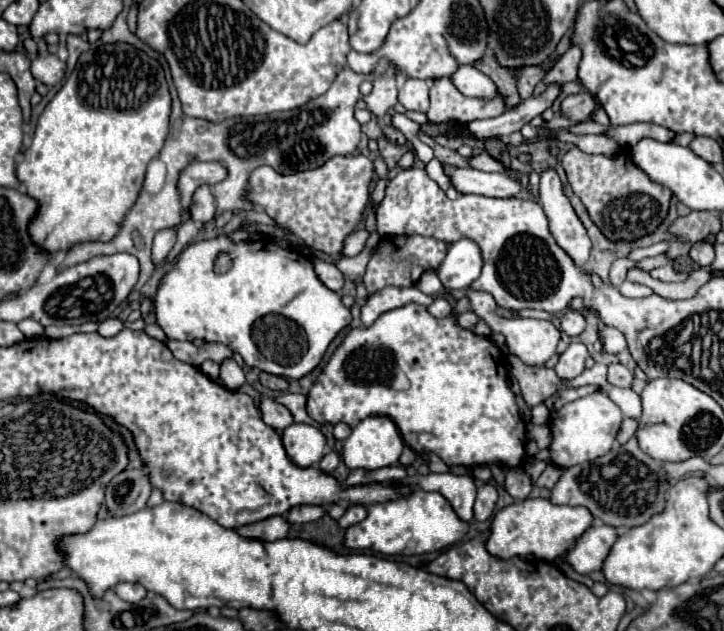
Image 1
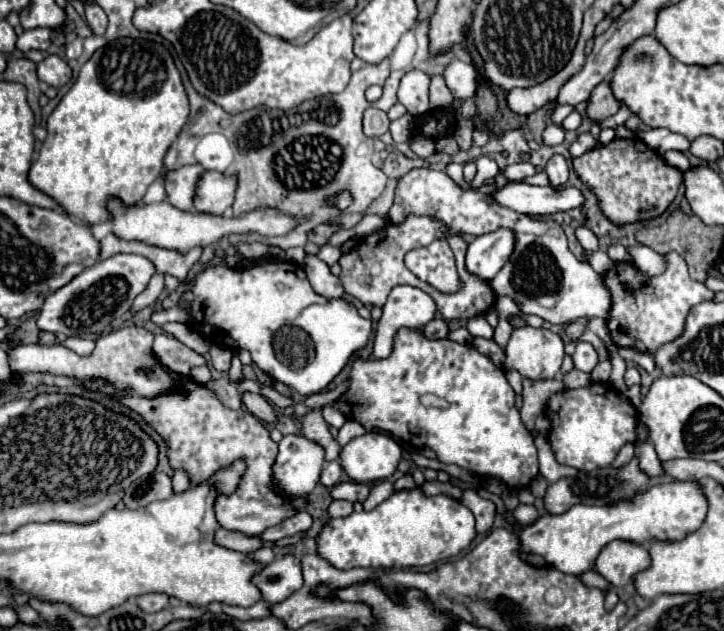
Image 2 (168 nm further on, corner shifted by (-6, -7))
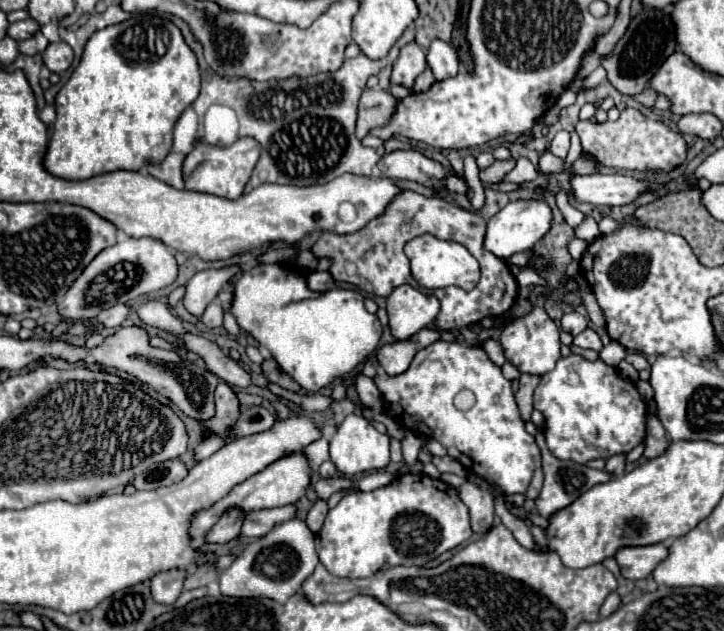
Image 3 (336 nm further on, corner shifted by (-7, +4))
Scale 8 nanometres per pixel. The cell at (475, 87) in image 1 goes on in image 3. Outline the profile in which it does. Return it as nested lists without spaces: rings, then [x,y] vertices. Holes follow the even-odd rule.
[[[441,39],[431,41],[427,49],[427,67],[433,71],[437,81],[455,77],[459,73],[459,59],[455,49]]]

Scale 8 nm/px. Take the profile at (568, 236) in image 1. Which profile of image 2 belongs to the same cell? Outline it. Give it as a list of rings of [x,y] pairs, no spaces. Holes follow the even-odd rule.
[[[552,156],[548,160],[548,166],[546,166],[546,174],[550,178],[550,186],[552,188],[560,188],[566,184],[568,180],[568,166],[566,166],[566,160],[562,156]]]

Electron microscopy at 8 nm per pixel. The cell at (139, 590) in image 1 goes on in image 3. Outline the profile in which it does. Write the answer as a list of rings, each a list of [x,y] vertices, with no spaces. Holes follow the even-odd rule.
[[[171,569],[157,573],[151,579],[151,593],[157,603],[173,603],[181,591],[183,591],[183,581],[187,577],[185,569]]]

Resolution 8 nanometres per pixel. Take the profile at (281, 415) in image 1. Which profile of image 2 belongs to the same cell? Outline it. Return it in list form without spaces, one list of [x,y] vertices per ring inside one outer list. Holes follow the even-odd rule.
[[[246,392],[246,394],[242,394],[242,402],[248,406],[248,410],[250,410],[258,420],[262,420],[262,422],[266,422],[266,424],[274,424],[274,422],[278,420],[272,404],[270,404],[264,396],[260,396],[260,394],[250,394],[250,392]]]

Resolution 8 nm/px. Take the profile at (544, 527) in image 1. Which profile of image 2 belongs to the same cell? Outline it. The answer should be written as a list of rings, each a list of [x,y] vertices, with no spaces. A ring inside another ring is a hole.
[[[670,482],[670,484],[662,484],[662,486],[652,486],[648,492],[638,494],[634,500],[630,502],[620,502],[614,506],[584,506],[584,504],[576,504],[572,506],[568,512],[564,514],[544,514],[540,516],[534,524],[530,526],[522,526],[522,530],[518,532],[518,540],[520,540],[520,552],[524,554],[538,554],[544,556],[546,562],[550,566],[554,566],[556,570],[564,572],[564,574],[582,574],[586,570],[592,570],[594,566],[594,558],[598,556],[598,552],[612,540],[622,538],[622,540],[632,540],[636,544],[644,544],[652,538],[656,540],[680,540],[686,534],[698,530],[706,518],[706,498],[700,492],[696,482]]]

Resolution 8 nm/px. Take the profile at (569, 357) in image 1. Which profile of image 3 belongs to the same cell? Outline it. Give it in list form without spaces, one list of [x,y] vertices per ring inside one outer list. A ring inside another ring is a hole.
[[[587,327],[583,333],[579,333],[579,335],[573,339],[573,343],[579,345],[579,347],[583,347],[583,349],[595,349],[595,351],[601,351],[601,347],[603,347],[599,335],[597,335],[591,327]]]

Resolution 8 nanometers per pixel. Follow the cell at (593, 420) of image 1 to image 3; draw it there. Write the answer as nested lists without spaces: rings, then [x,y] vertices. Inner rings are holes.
[[[567,355],[557,361],[557,367],[543,375],[533,405],[543,413],[543,433],[549,451],[557,459],[569,459],[575,463],[587,463],[595,457],[611,457],[617,453],[629,453],[645,441],[647,435],[647,407],[633,381],[619,375],[617,367],[605,365],[601,359],[589,361],[581,355]],[[587,449],[595,451],[595,457],[587,455]]]

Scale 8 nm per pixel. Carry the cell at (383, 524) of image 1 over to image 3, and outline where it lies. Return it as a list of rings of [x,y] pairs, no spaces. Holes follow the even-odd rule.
[[[405,473],[381,489],[345,495],[327,513],[321,531],[315,535],[315,547],[321,563],[329,569],[329,573],[333,573],[335,577],[357,579],[371,577],[373,573],[395,565],[423,567],[427,565],[427,561],[465,543],[471,537],[471,533],[473,531],[469,525],[469,511],[451,485],[439,479],[431,479],[425,473]]]

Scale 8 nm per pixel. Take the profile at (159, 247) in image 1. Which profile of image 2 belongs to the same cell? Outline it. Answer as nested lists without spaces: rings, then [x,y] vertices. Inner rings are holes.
[[[156,272],[156,274],[152,276],[152,280],[150,280],[148,288],[146,288],[146,290],[144,290],[136,300],[134,300],[132,310],[134,310],[134,312],[138,312],[138,310],[142,310],[142,308],[152,306],[152,304],[158,300],[158,296],[160,296],[160,292],[162,292],[162,288],[164,288],[164,274]]]

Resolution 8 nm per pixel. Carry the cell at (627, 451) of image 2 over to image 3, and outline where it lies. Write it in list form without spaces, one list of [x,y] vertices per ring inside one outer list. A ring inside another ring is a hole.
[[[613,455],[607,459],[607,465],[605,465],[605,471],[611,475],[611,477],[621,477],[625,471],[625,455]]]

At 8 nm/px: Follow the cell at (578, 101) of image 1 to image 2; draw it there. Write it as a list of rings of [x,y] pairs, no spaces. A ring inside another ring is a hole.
[[[602,82],[602,84],[598,84],[598,86],[592,90],[592,96],[590,96],[590,100],[588,100],[588,110],[586,110],[586,114],[588,114],[588,118],[590,118],[592,122],[602,122],[604,118],[616,114],[618,106],[620,106],[620,104],[614,100],[608,82]]]

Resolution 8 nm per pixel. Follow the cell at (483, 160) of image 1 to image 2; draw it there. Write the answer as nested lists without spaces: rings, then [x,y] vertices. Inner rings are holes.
[[[518,162],[518,164],[510,164],[504,170],[500,170],[500,174],[508,180],[524,180],[528,176],[532,176],[536,172],[536,168],[528,162]]]

